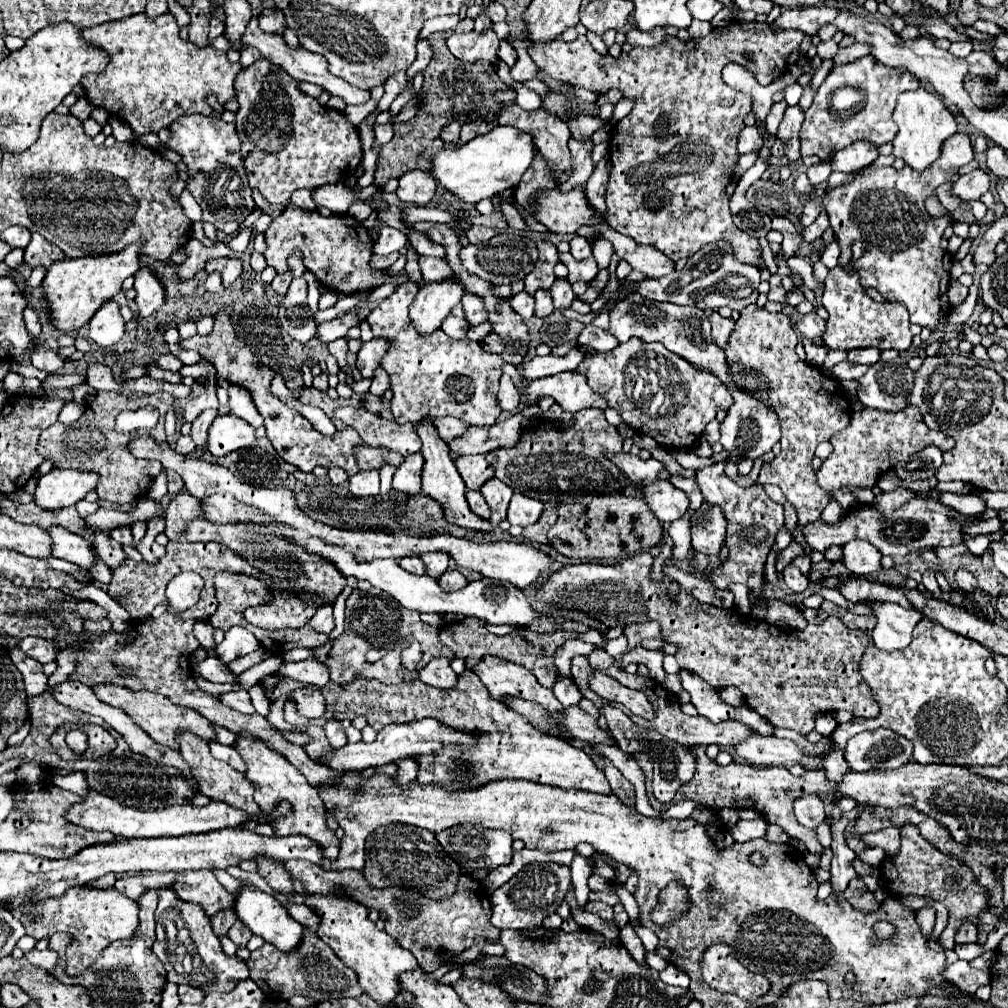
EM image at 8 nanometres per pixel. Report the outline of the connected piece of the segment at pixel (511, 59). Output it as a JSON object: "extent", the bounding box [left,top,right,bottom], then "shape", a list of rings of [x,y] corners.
{"extent":[497,41,517,67],"shape":[[[501,41],[501,43],[499,43],[499,53],[497,53],[497,55],[499,55],[499,59],[501,59],[503,63],[507,63],[509,67],[515,65],[517,53],[515,53],[515,49],[513,49],[507,41]]]}

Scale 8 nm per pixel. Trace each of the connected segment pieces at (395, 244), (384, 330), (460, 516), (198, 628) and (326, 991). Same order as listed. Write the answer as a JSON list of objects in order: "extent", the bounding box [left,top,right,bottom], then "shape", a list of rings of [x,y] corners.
[{"extent":[373,219,407,255],"shape":[[[377,219],[377,229],[379,229],[379,239],[375,241],[375,247],[373,247],[373,253],[377,255],[389,255],[393,251],[401,251],[407,243],[407,235],[403,235],[401,231],[397,229],[391,229],[391,227],[383,227]]]},{"extent":[365,282,503,427],"shape":[[[407,282],[395,289],[395,293],[369,313],[365,319],[375,337],[393,339],[391,349],[383,357],[381,367],[391,377],[391,413],[397,423],[419,425],[423,419],[435,417],[457,417],[469,427],[495,425],[501,415],[497,405],[497,387],[501,379],[503,359],[499,355],[487,353],[479,343],[473,341],[455,341],[447,337],[441,329],[423,337],[415,333],[415,327],[409,321],[407,307],[415,297],[415,282]]]},{"extent":[417,421,493,533],"shape":[[[425,421],[423,425],[417,427],[417,433],[421,437],[421,443],[423,443],[423,457],[425,457],[425,465],[423,465],[423,493],[431,499],[435,499],[441,507],[443,507],[443,513],[445,513],[445,519],[457,527],[463,527],[463,529],[469,529],[469,531],[475,531],[475,533],[493,533],[493,525],[489,521],[483,521],[481,517],[475,517],[475,513],[471,513],[467,501],[465,501],[465,485],[463,485],[463,479],[459,477],[451,457],[449,457],[449,449],[447,449],[447,443],[445,441],[439,441],[439,435],[435,433],[435,427]]]},{"extent":[193,621,216,655],"shape":[[[196,621],[193,628],[193,634],[199,641],[199,644],[215,655],[216,644],[213,639],[214,628],[210,621]]]},{"extent":[249,927,363,1001],"shape":[[[303,927],[303,941],[291,951],[279,951],[275,945],[265,943],[261,949],[253,951],[249,961],[251,979],[261,987],[261,991],[271,999],[289,999],[293,995],[305,995],[315,1001],[331,1001],[341,997],[359,997],[363,989],[357,983],[357,975],[349,969],[329,945],[325,945],[313,931]]]}]

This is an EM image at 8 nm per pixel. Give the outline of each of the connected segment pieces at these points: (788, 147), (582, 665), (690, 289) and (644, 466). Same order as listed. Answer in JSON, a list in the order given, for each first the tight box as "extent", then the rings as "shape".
[{"extent":[777,105,805,163],"shape":[[[793,105],[785,111],[785,117],[779,125],[779,133],[777,137],[783,139],[785,143],[785,155],[791,163],[799,161],[801,159],[801,153],[799,153],[799,129],[801,129],[801,123],[805,119],[805,113],[801,111],[799,105]]]},{"extent":[571,655,607,707],"shape":[[[575,655],[575,657],[571,659],[571,677],[573,677],[575,685],[579,687],[579,691],[581,691],[583,697],[587,697],[589,701],[595,703],[595,707],[603,707],[607,701],[601,699],[597,693],[593,693],[593,691],[589,689],[589,685],[587,685],[589,675],[591,675],[591,667],[589,667],[587,657],[585,657],[585,655]]]},{"extent":[609,241,761,311],"shape":[[[713,241],[703,245],[699,253],[689,257],[683,271],[673,271],[669,275],[637,283],[619,283],[619,291],[611,293],[609,301],[621,301],[627,297],[627,293],[639,293],[651,301],[669,301],[675,305],[691,305],[713,311],[717,311],[719,307],[731,307],[733,311],[743,311],[747,305],[757,301],[759,283],[761,283],[759,269],[735,261],[733,247],[729,241]]]},{"extent":[605,453,663,485],"shape":[[[607,453],[605,457],[607,457],[619,471],[623,471],[627,479],[639,481],[639,483],[645,483],[645,485],[649,485],[651,481],[655,481],[657,475],[659,475],[659,471],[661,471],[661,467],[663,467],[663,463],[659,463],[659,461],[655,461],[655,459],[643,461],[641,457],[629,455],[629,453],[617,453],[617,455]]]}]

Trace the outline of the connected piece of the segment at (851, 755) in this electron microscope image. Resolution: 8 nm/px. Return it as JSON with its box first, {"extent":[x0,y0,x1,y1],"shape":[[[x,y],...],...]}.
{"extent":[845,729,913,771],"shape":[[[891,729],[863,731],[847,741],[845,759],[849,771],[897,769],[913,755],[913,743]]]}

